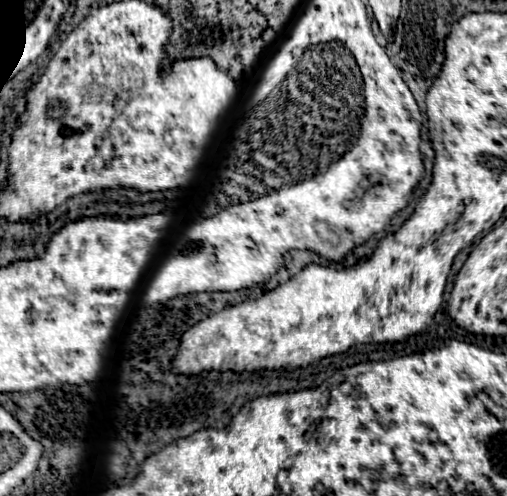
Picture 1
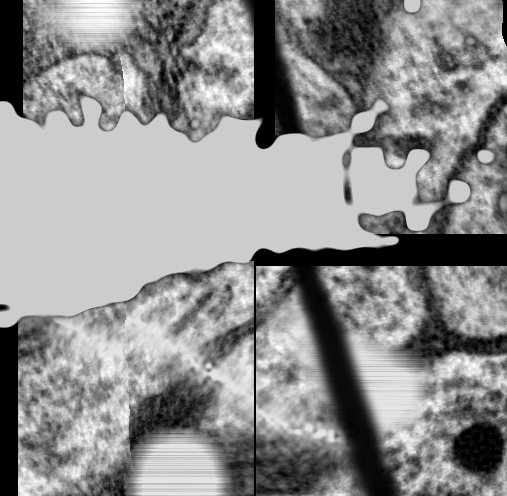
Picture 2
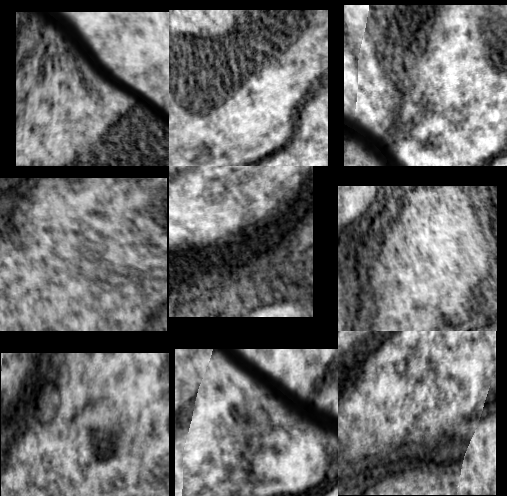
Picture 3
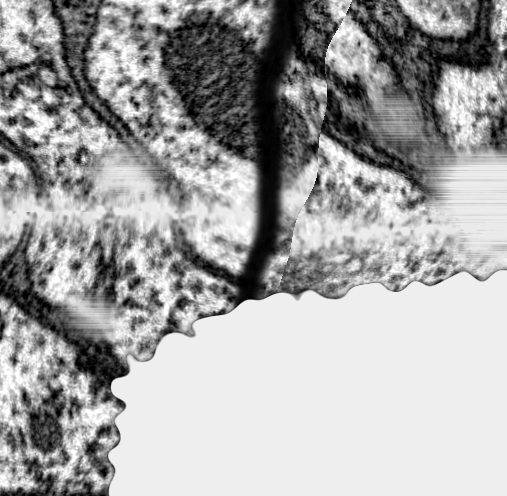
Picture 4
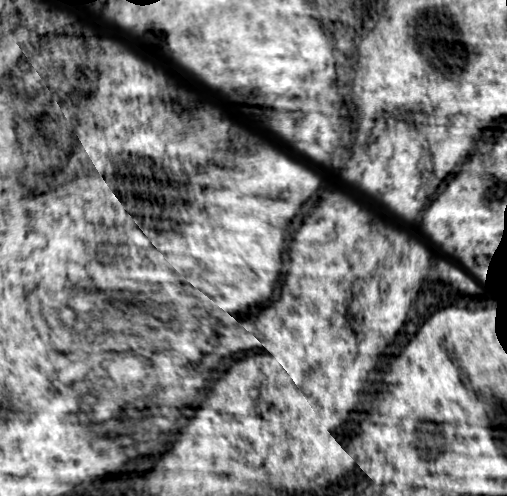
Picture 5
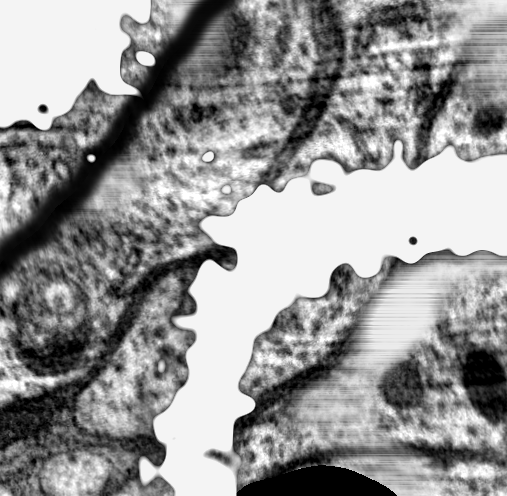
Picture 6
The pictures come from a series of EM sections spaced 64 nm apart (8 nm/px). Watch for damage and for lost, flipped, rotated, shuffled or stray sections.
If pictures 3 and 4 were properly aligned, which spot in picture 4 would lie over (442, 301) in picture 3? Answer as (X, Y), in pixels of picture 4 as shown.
(357, 107)

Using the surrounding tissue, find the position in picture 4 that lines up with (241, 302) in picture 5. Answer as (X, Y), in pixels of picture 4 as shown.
(232, 267)

